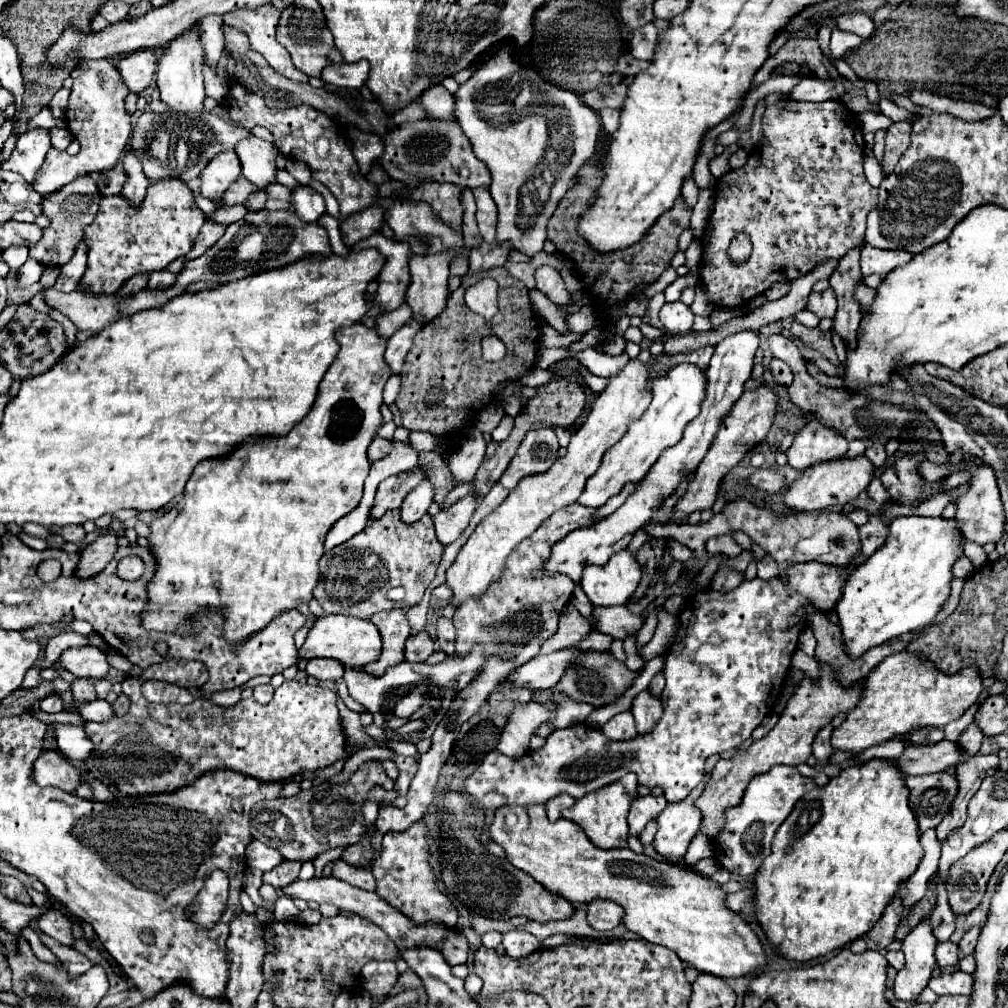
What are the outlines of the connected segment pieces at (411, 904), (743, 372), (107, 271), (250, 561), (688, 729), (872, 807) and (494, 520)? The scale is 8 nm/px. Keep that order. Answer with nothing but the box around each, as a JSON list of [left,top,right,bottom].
[[372,822,458,928],[544,330,760,584],[80,180,204,294],[140,324,388,644],[464,562,842,808],[754,760,924,962],[446,358,652,604]]

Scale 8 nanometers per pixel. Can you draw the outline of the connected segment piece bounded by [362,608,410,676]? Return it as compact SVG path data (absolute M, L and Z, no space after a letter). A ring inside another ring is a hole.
M398 608L386 610L386 612L376 612L376 616L372 616L370 620L380 630L382 654L380 654L378 662L364 664L362 670L370 676L382 676L386 672L386 668L404 662L404 642L410 636L410 628L408 628L408 620L406 620L404 612Z

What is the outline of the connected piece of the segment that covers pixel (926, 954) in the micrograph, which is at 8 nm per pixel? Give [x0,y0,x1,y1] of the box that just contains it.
[892,920,938,1002]

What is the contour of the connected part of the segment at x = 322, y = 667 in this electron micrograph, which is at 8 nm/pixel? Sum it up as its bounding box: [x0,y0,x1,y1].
[306,658,344,680]

